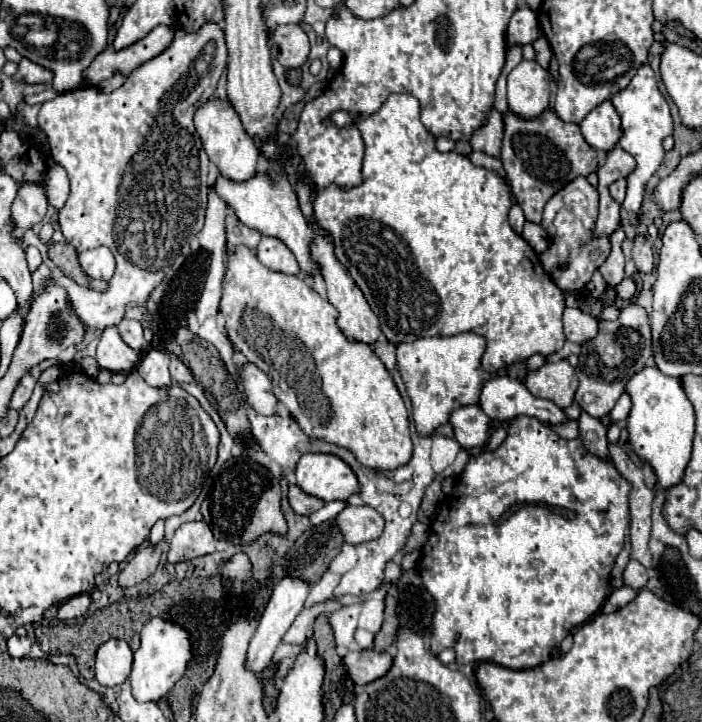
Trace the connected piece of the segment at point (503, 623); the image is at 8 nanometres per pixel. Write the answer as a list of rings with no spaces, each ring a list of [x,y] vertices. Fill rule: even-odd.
[[[516,416],[506,428],[506,440],[496,450],[486,450],[478,456],[470,456],[452,494],[444,500],[436,520],[432,522],[428,542],[422,546],[422,560],[418,572],[422,576],[426,590],[434,598],[434,606],[436,606],[430,626],[432,652],[440,654],[446,648],[452,648],[456,652],[458,664],[486,660],[514,670],[534,668],[546,662],[550,658],[552,648],[558,648],[572,628],[594,618],[606,600],[608,586],[610,586],[610,572],[616,556],[624,546],[624,538],[630,524],[630,490],[632,490],[630,482],[618,472],[614,462],[610,458],[598,458],[590,454],[580,438],[562,440],[550,428],[550,424],[538,422],[538,418],[530,418],[530,416]]]

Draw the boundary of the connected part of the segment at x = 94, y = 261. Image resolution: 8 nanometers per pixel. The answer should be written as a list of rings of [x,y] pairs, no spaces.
[[[98,246],[94,250],[86,250],[78,254],[80,258],[80,266],[82,270],[90,276],[90,278],[102,278],[102,280],[110,280],[114,276],[114,256],[106,246]]]

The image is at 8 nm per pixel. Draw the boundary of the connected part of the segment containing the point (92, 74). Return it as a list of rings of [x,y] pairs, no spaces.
[[[160,24],[148,36],[122,48],[120,52],[114,48],[106,48],[84,72],[84,78],[98,86],[102,80],[112,78],[116,72],[120,72],[122,76],[130,76],[138,66],[162,54],[162,50],[166,50],[166,46],[170,46],[170,42],[174,40],[174,34],[176,30],[172,26]]]

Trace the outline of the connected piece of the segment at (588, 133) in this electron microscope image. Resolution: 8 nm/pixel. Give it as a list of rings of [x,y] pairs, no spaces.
[[[610,100],[602,102],[600,106],[596,106],[582,122],[580,122],[580,130],[584,140],[602,152],[612,150],[618,144],[618,138],[622,136],[622,128],[620,128],[620,116],[616,112],[616,108],[612,106]]]

